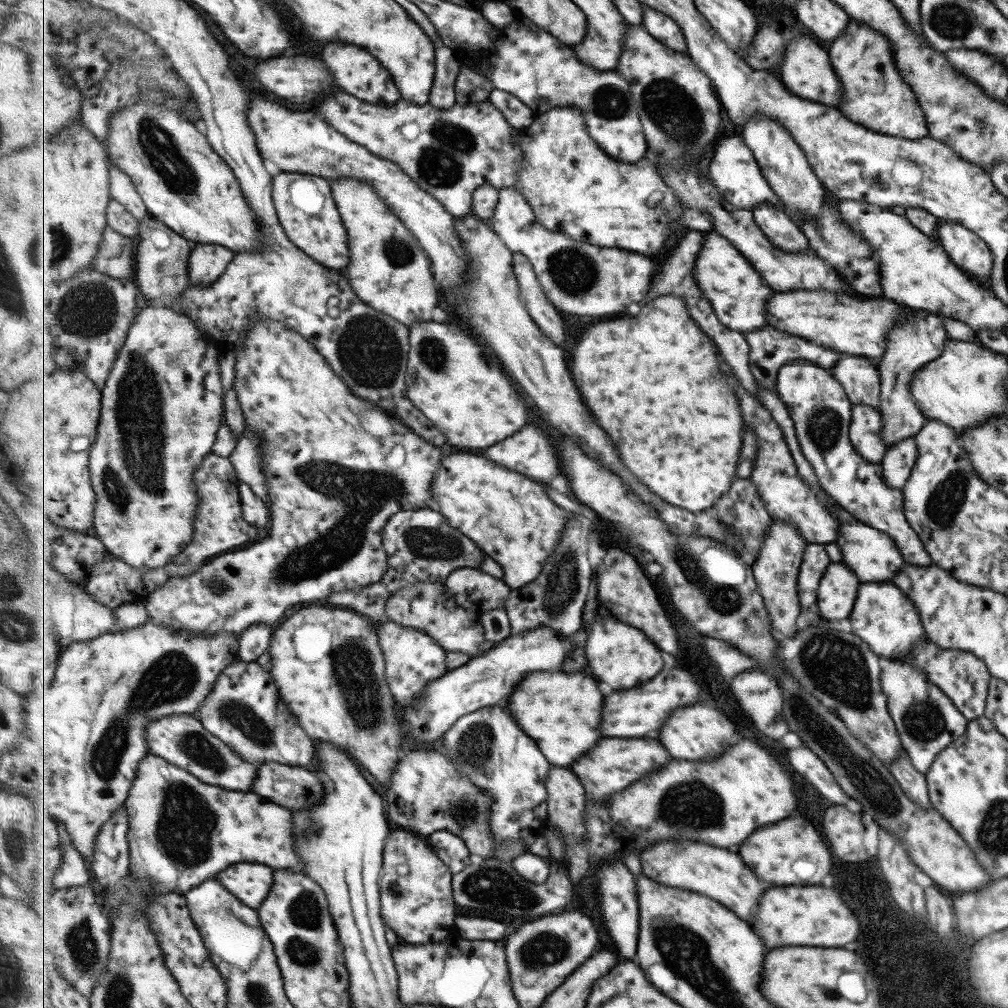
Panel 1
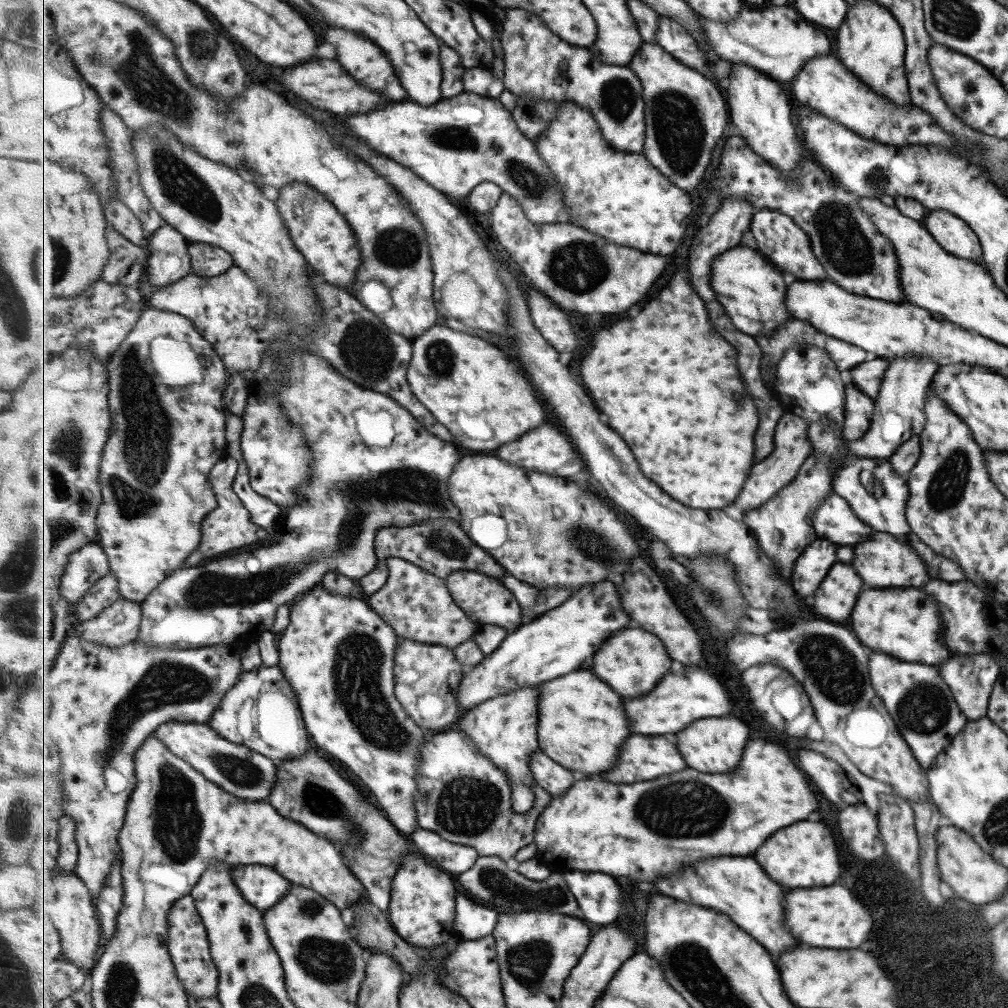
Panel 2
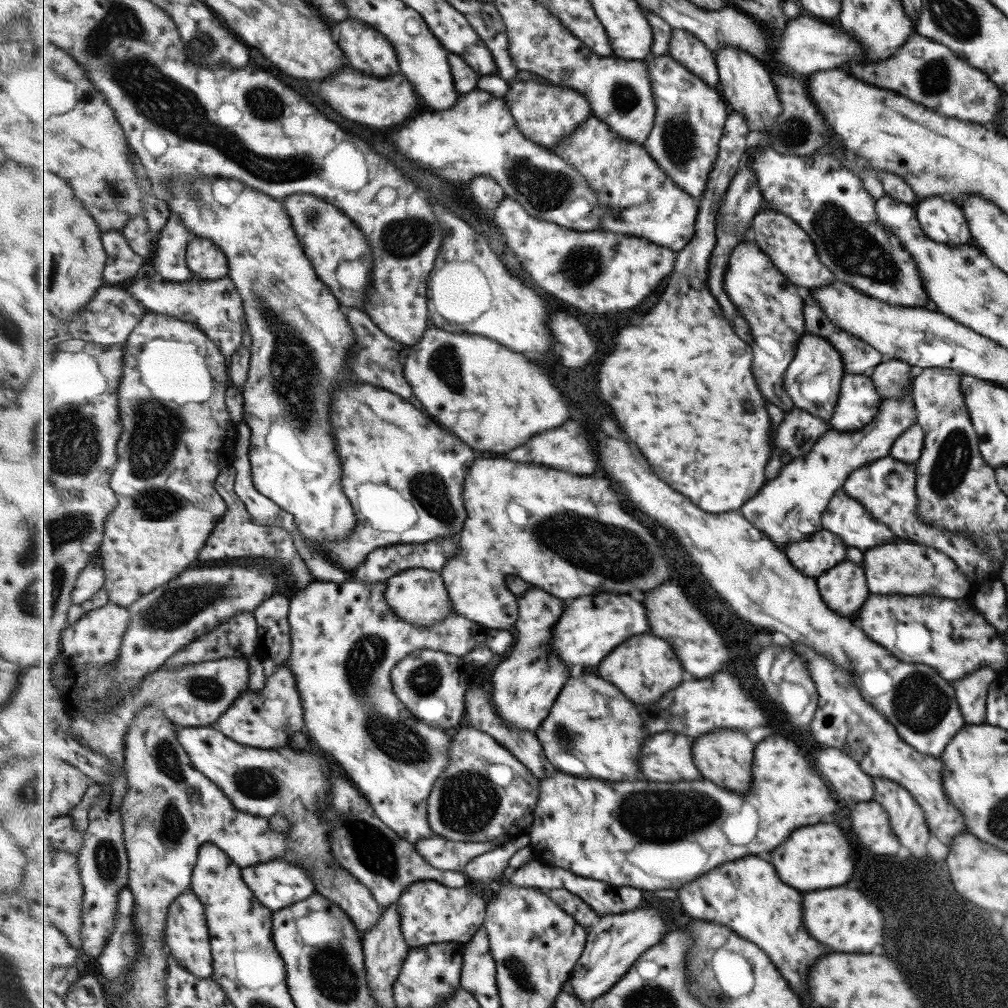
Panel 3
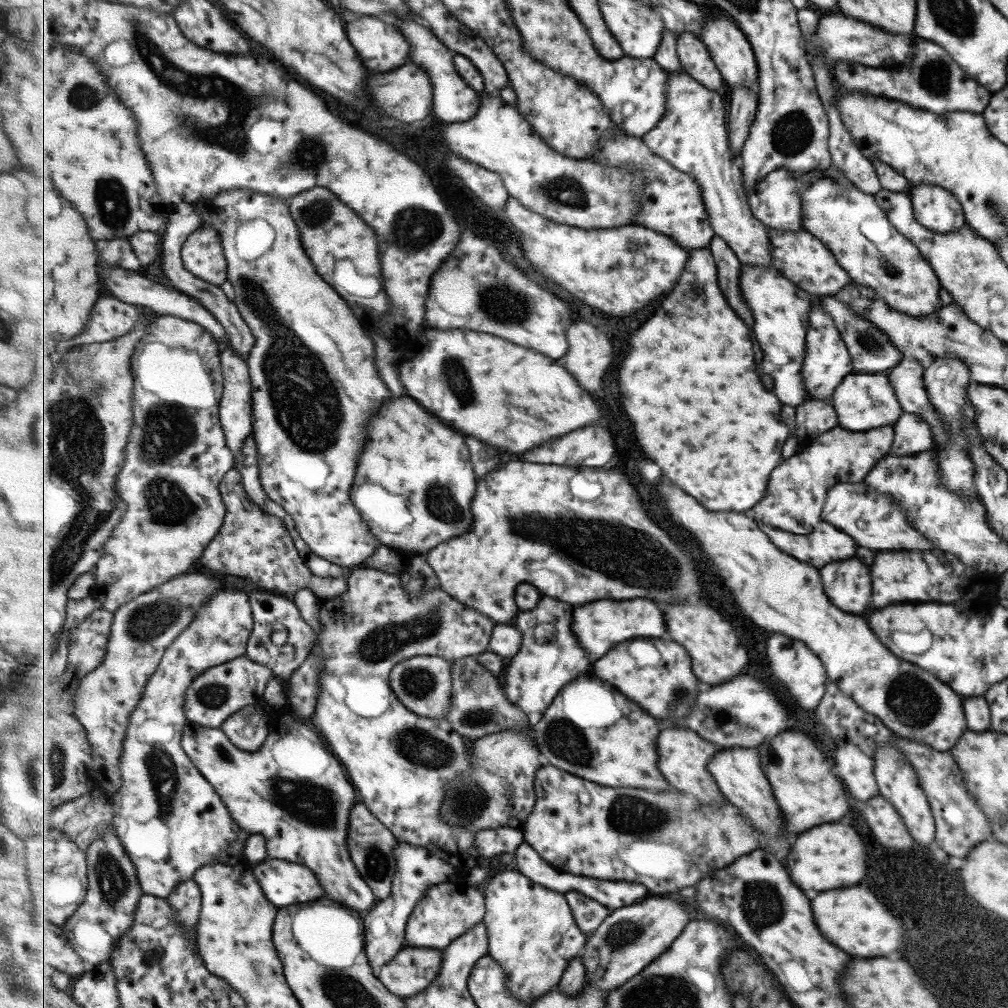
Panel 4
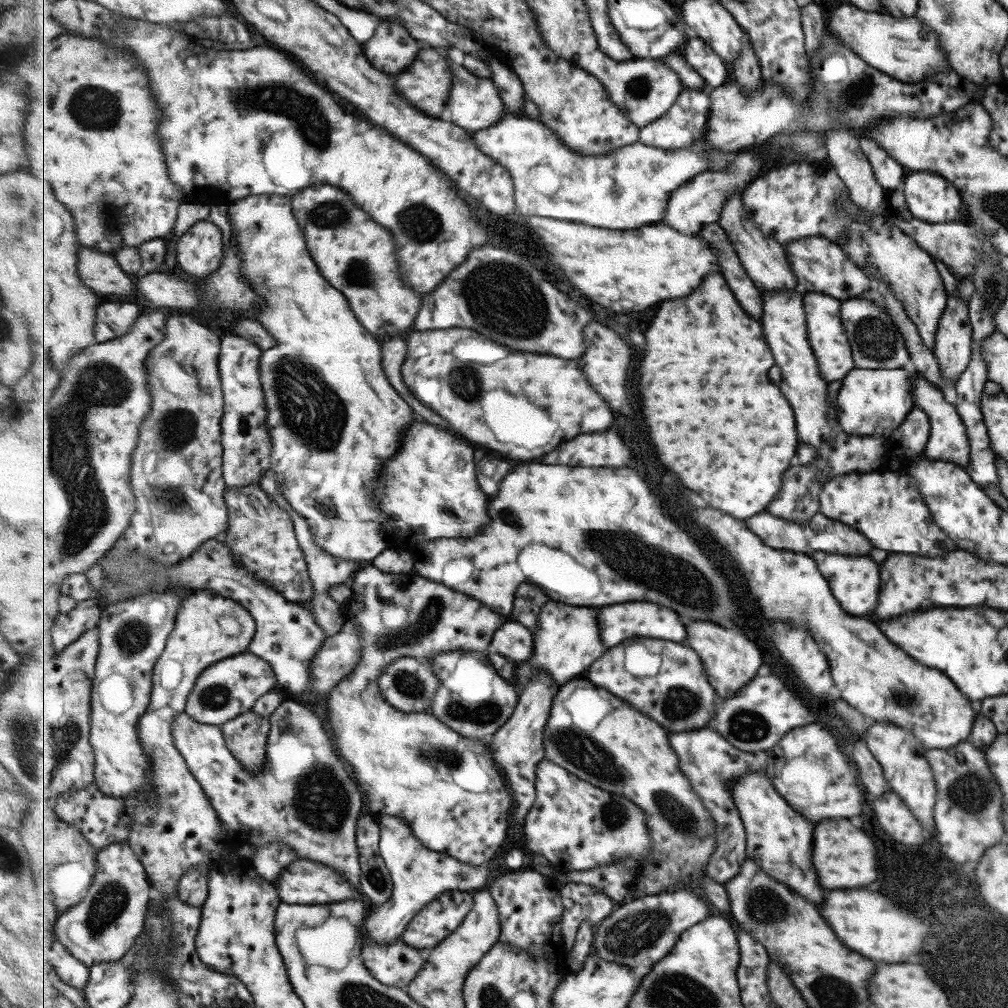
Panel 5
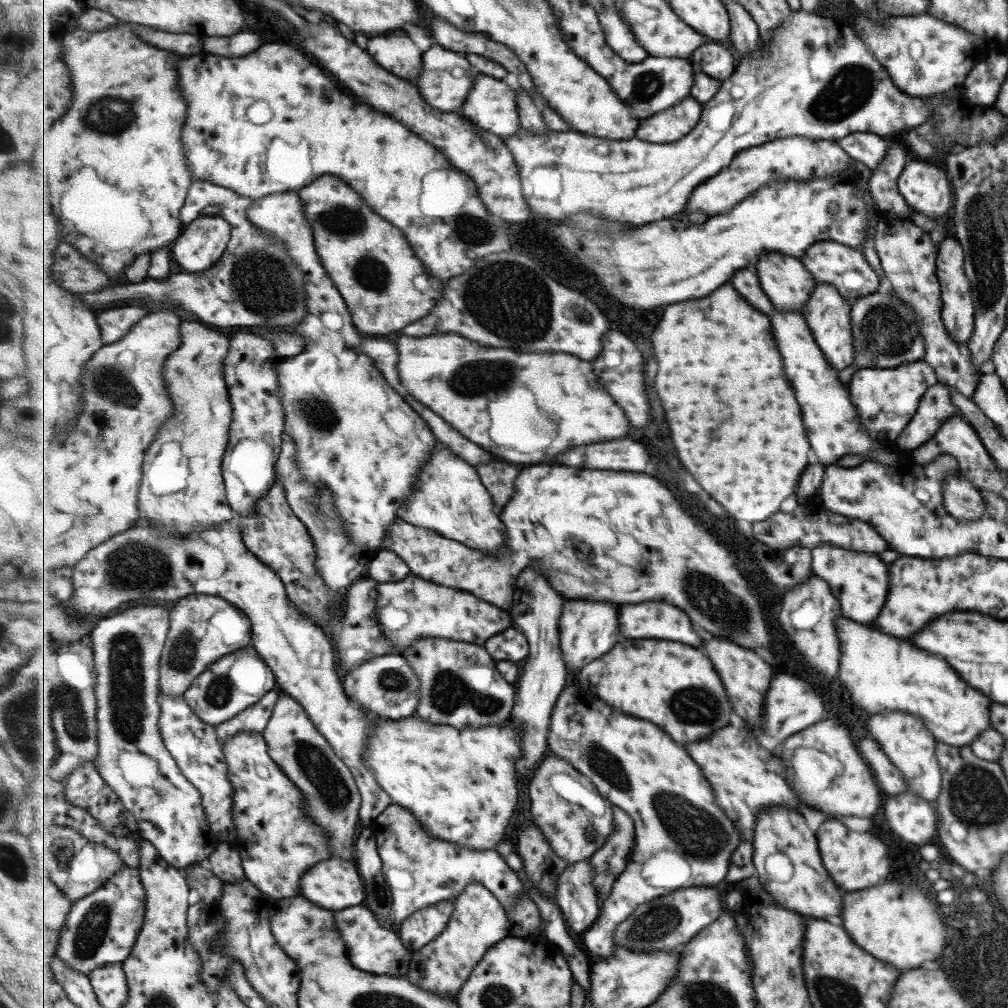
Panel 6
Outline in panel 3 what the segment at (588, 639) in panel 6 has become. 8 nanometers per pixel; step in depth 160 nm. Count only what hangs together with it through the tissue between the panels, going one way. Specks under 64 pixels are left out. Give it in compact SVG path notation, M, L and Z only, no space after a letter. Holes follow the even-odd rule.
M535 587L518 597L518 605L520 617L514 629L516 645L511 655L494 670L492 697L497 714L507 724L515 729L536 732L571 676L568 663L552 652L552 630L564 613L565 600Z

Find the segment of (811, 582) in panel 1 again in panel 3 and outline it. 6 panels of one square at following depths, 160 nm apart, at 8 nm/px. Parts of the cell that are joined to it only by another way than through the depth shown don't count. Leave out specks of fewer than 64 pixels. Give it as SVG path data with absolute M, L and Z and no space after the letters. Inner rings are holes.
M820 528L801 542L786 546L789 560L801 574L817 578L821 570L833 568L837 562L845 560L845 544L835 534Z

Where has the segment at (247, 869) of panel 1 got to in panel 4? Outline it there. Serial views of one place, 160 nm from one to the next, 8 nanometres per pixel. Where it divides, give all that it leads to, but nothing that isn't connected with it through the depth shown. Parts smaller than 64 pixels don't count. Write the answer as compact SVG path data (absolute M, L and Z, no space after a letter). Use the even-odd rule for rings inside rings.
M267 858L251 865L267 898L275 906L301 905L325 896L325 889L313 870L297 862Z

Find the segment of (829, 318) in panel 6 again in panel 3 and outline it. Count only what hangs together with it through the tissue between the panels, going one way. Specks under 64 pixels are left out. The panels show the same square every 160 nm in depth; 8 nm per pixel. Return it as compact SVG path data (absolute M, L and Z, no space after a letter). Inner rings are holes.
M803 333L796 356L787 370L784 384L793 399L794 406L830 425L832 414L839 401L840 382L841 378L844 378L843 369L843 359L831 344L816 334Z

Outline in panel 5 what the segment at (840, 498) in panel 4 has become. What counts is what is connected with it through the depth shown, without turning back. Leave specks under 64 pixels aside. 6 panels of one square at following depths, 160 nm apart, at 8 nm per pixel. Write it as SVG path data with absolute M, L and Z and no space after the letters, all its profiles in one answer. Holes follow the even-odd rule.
M878 469L869 473L850 473L833 477L831 481L824 485L824 489L821 489L819 494L819 513L833 521L855 528L875 548L881 548L881 550L915 552L915 554L925 552L921 556L933 558L933 556L941 556L947 550L958 549L954 542L941 532L938 526L933 526L933 517L929 515L927 507L923 504L921 493L917 490L917 484L913 485L911 476L901 476L899 472L886 472Z

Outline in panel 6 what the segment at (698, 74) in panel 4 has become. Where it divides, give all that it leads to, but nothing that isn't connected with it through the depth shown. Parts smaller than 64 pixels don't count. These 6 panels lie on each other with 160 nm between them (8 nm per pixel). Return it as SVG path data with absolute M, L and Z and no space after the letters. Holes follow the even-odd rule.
M719 43L700 46L691 56L694 66L717 80L727 80L736 72L738 62L734 52Z

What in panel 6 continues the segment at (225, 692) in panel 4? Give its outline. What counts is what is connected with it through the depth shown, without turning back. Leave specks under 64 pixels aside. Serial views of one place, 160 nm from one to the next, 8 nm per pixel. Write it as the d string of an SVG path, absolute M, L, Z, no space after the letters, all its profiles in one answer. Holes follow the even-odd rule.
M249 646L228 654L209 666L193 681L191 688L183 697L203 722L217 726L232 720L250 706L256 705L277 686L277 683L273 669L253 646Z

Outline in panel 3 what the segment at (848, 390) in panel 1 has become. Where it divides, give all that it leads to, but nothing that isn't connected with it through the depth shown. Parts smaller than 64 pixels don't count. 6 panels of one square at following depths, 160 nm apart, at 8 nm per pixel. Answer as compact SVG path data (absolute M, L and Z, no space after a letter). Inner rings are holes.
M895 359L877 363L868 373L873 388L881 397L895 397L909 395L910 382L916 369L906 362Z

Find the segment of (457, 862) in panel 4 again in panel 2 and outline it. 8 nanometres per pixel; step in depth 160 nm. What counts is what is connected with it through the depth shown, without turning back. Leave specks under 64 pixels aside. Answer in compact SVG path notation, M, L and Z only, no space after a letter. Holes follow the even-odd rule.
M323 584L317 585L315 589L305 594L299 601L292 604L292 621L289 623L287 630L281 635L277 650L279 651L279 663L281 670L288 678L289 684L297 693L299 705L304 714L304 721L308 728L310 737L315 746L325 748L329 754L333 754L337 760L341 760L354 774L356 774L360 781L367 786L367 788L375 796L377 802L387 814L387 818L398 828L398 830L407 837L411 838L412 834L419 829L417 820L417 810L414 809L414 796L417 792L418 780L420 779L420 748L425 744L425 741L430 737L423 727L421 727L409 713L404 709L400 699L396 695L396 676L394 668L396 665L396 650L400 645L400 635L385 619L377 614L377 611L371 606L367 598L335 595L329 593Z

